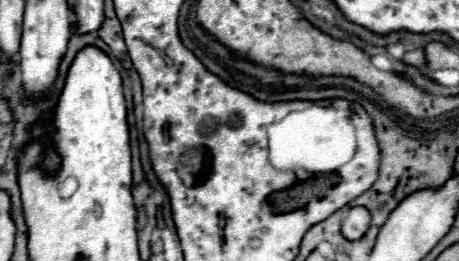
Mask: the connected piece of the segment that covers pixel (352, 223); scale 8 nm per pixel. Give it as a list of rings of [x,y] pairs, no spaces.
[[[352,207],[348,217],[342,223],[342,235],[348,241],[356,241],[362,239],[362,235],[368,231],[370,225],[370,213],[366,207]]]

